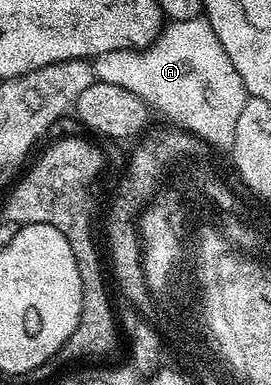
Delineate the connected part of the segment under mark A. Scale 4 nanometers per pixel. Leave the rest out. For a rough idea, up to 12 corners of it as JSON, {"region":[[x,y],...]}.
{"region":[[204,17],[94,75],[197,140],[231,148],[250,98]]}

